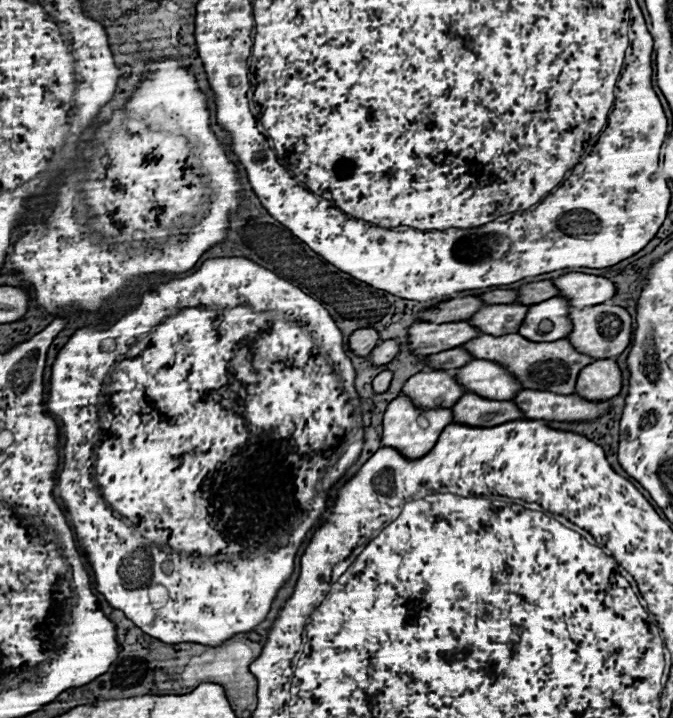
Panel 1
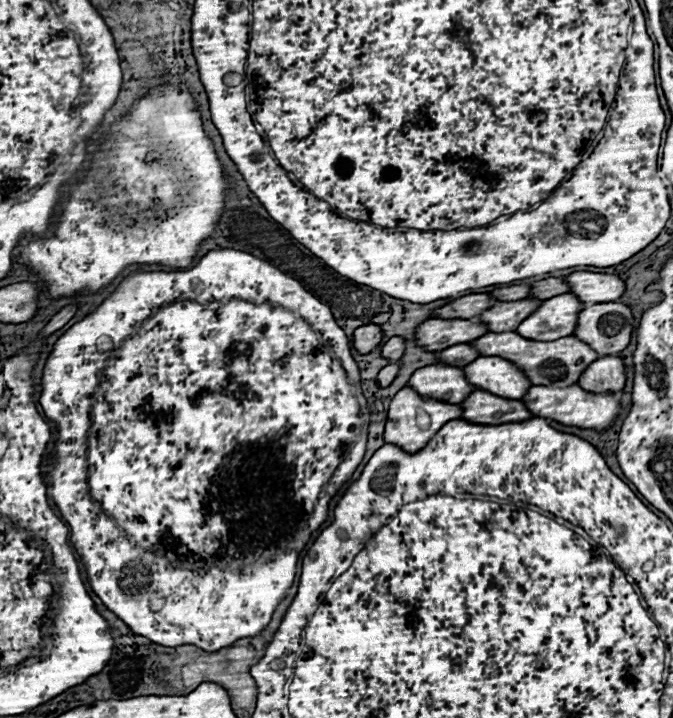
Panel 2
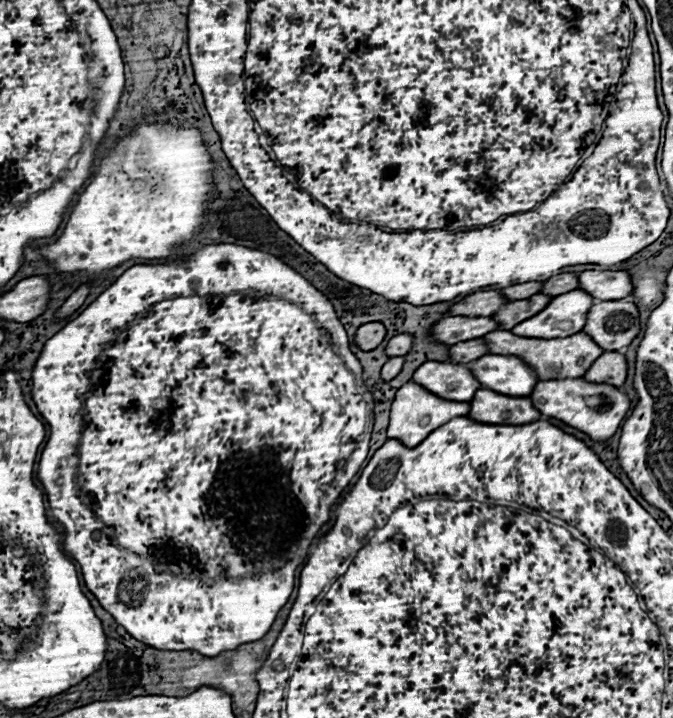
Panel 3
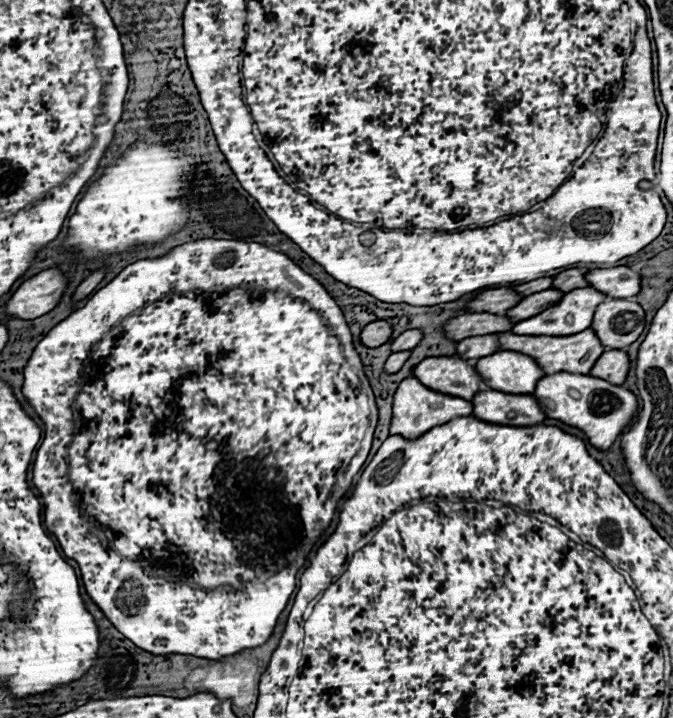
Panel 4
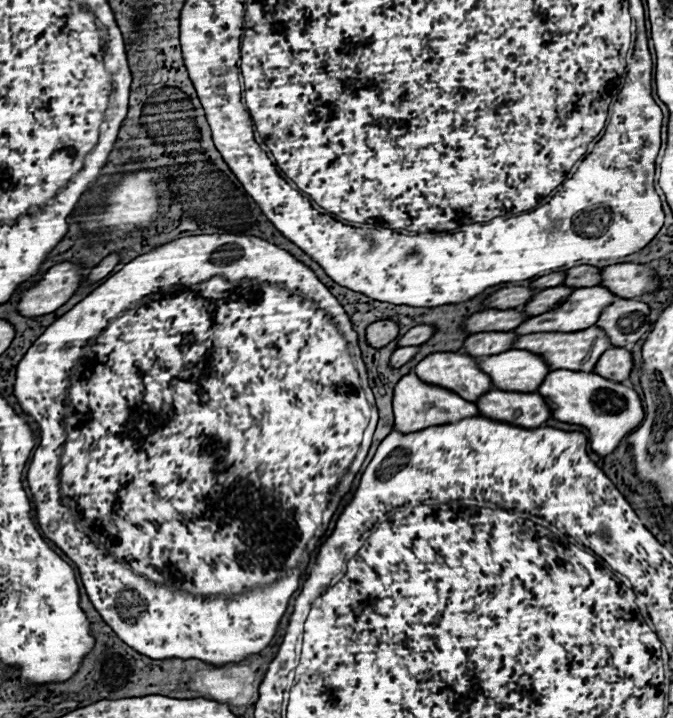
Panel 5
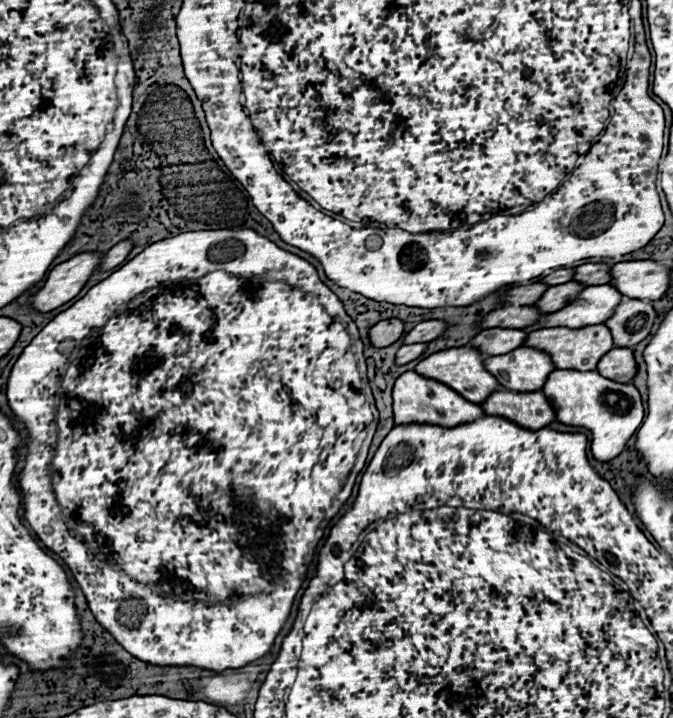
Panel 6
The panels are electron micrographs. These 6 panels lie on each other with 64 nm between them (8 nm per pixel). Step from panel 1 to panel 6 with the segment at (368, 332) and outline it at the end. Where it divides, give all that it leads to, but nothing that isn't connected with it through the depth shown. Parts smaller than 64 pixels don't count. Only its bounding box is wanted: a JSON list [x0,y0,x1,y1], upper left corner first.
[370,318,404,348]

